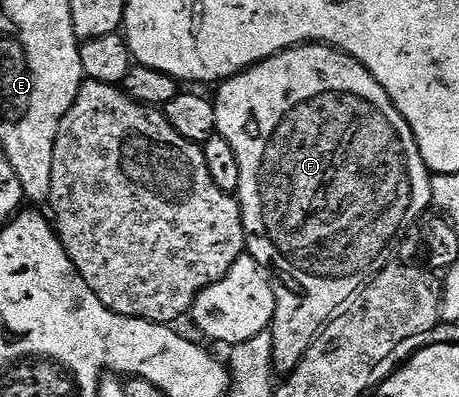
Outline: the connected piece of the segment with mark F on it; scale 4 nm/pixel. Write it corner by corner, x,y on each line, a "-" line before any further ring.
299,44
296,48
288,48
286,52
280,52
261,64
245,69
238,76
232,76
224,81
216,92
217,98
212,101
217,123
216,135
231,142
231,150
235,150
235,158
239,158
239,190
235,195
237,203
241,205
241,217
245,222
247,252
255,258
259,267
271,274
275,281
277,312
274,314
271,327
273,366
278,373
291,374
301,365
301,360
322,328
372,280
376,280
394,259
389,247
393,243
394,245
398,243
397,235
407,231
428,208
431,208
433,204
431,173
423,162
411,126
407,126
407,122
399,114
393,99
383,90
383,86
375,82
372,74
358,60
337,48
330,48
327,44

